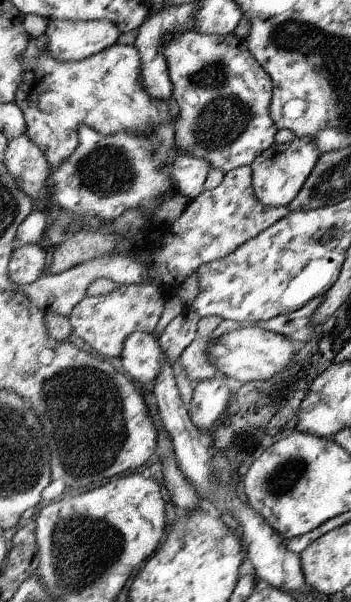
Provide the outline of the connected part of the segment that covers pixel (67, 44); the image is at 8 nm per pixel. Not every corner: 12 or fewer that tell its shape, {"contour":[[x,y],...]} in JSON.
{"contour":[[107,20],[50,22],[50,52],[79,61],[117,43]]}

